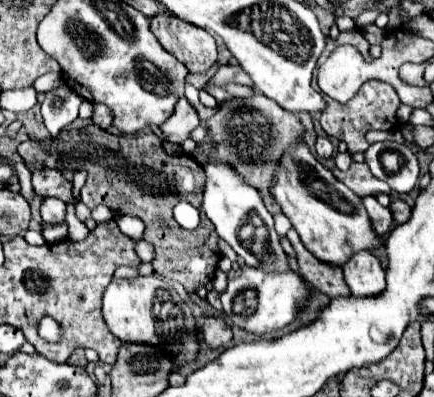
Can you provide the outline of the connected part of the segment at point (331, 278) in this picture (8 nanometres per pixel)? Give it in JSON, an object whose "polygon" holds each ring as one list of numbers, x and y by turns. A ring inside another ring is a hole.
{"polygon":[[293,228,287,232,287,238,289,238,291,246,295,248,295,258,297,258,299,270,307,282,311,282,319,292,327,294,329,298,351,294,349,286,343,280,343,272,339,266,333,266,333,264,327,264,327,262,315,258,303,246,303,242,299,240,299,234]]}

